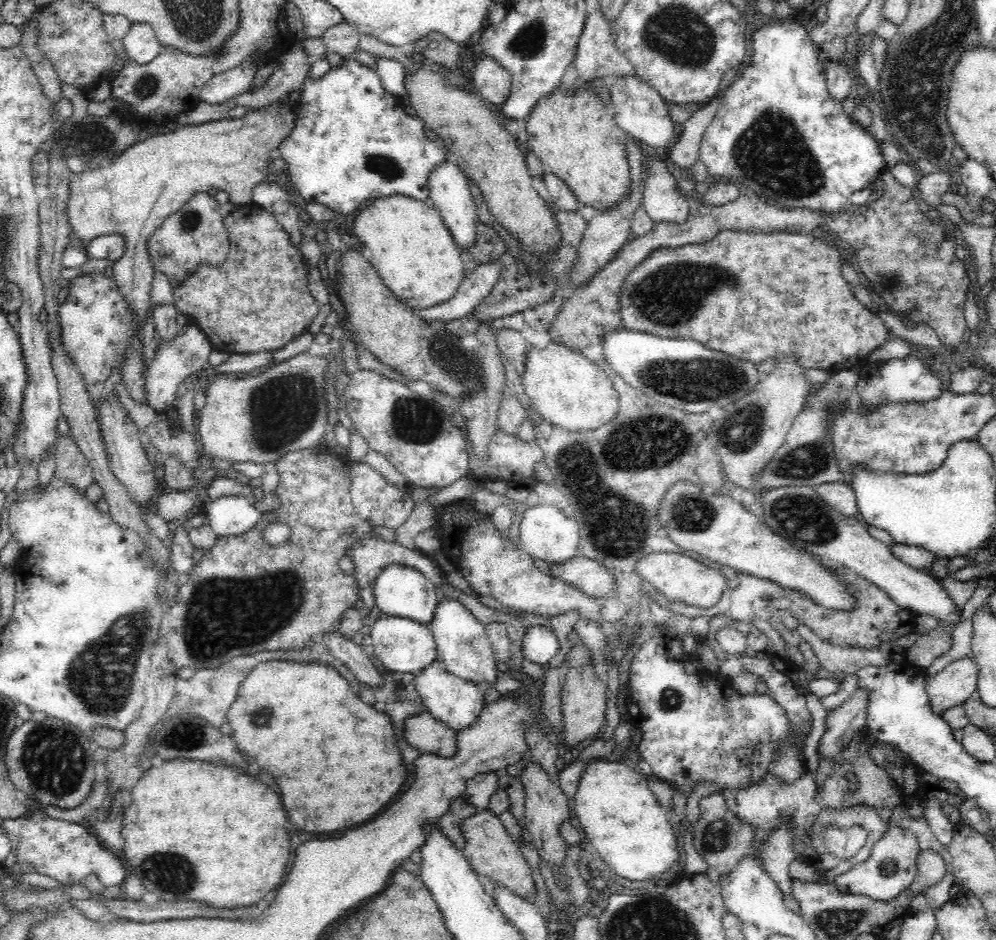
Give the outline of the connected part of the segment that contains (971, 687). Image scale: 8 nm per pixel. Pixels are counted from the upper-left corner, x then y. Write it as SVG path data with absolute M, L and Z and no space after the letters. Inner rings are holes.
M971 656L952 661L936 675L925 680L929 705L936 715L960 706L977 692L978 667Z

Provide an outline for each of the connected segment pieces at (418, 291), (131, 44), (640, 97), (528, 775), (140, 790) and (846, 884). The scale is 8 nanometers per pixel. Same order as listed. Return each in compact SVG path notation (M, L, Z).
M394 195L374 200L351 220L351 237L365 248L371 265L402 304L419 311L456 294L467 259L436 208L409 196Z
M133 23L122 38L126 55L138 64L148 64L163 49L156 39L154 29L147 23Z
M613 76L608 83L612 101L611 112L616 124L631 140L636 138L647 146L664 149L674 137L674 122L671 120L668 104L660 93L635 76Z
M535 761L529 762L522 770L522 774L518 776L520 783L524 787L525 794L525 819L526 827L535 849L538 851L539 857L544 862L548 862L554 868L554 876L558 886L568 892L568 876L562 876L562 866L566 860L566 842L562 840L560 835L560 824L569 818L571 811L568 810L566 795L558 783L550 781L548 773Z
M172 759L166 761L161 766L150 767L142 777L135 783L131 792L131 805L123 810L123 825L121 835L124 837L124 856L126 867L136 876L142 878L142 884L146 886L145 890L150 890L154 894L158 894L160 899L168 902L176 902L178 900L202 900L208 902L210 906L216 908L240 908L247 906L255 906L256 903L266 896L267 892L274 890L288 866L290 860L290 838L288 832L284 828L286 824L286 812L282 808L282 800L280 794L272 792L262 780L244 774L242 770L234 768L234 766L226 766L212 763L211 761L203 761L196 759Z
M908 825L890 826L880 840L874 843L872 854L862 864L856 864L852 870L836 878L836 888L848 894L863 894L872 900L886 902L893 900L908 890L916 877L916 858L919 853L919 839Z

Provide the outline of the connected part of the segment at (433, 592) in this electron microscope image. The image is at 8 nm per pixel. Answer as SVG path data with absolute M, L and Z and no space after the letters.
M388 564L376 576L373 584L375 608L380 608L383 616L409 618L419 623L429 624L439 603L437 589L420 571L401 564Z

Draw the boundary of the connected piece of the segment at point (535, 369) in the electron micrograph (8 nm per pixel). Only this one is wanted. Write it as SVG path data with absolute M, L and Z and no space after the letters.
M550 341L544 348L529 346L526 366L521 376L524 392L527 393L532 406L537 410L537 417L544 418L562 430L568 432L596 430L604 424L611 423L616 418L616 412L619 411L619 396L607 372L582 353L566 345L558 345Z

